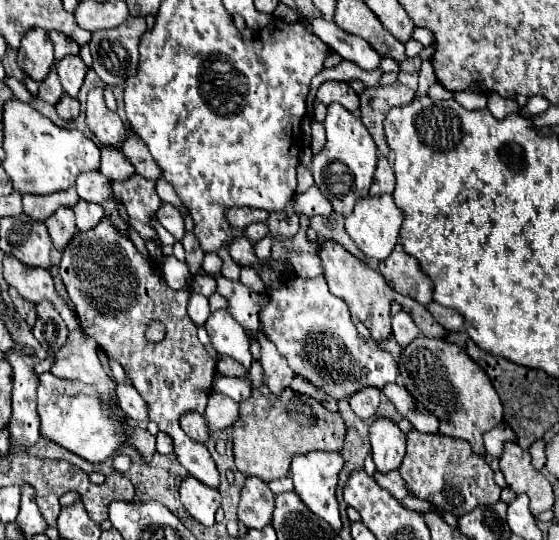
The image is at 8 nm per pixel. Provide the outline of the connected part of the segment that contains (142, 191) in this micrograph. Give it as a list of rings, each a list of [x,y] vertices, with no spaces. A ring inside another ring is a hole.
[[[133,174],[127,180],[115,182],[111,180],[111,198],[103,200],[99,206],[103,208],[105,216],[109,218],[109,222],[123,234],[129,236],[129,226],[135,228],[135,232],[139,232],[139,236],[147,242],[153,240],[159,248],[163,246],[155,228],[151,226],[151,218],[157,214],[157,210],[161,208],[161,198],[157,196],[155,190],[155,182],[147,180],[139,174]],[[119,204],[125,206],[129,220],[121,218],[119,212]]]

